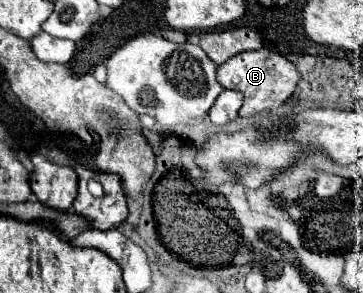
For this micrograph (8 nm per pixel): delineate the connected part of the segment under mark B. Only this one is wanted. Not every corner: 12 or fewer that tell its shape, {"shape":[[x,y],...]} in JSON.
{"shape":[[269,48],[217,68],[245,96],[239,116],[281,108],[301,74]]}

